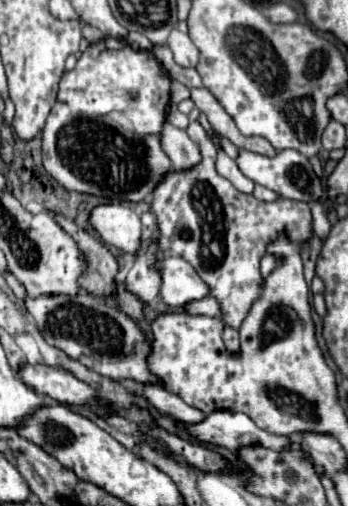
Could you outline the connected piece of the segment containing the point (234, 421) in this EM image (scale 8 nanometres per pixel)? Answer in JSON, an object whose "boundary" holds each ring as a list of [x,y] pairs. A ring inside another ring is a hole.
{"boundary":[[[214,411],[208,415],[206,421],[198,425],[190,425],[188,431],[204,443],[222,445],[226,449],[242,449],[252,445],[262,445],[274,451],[286,451],[292,447],[290,435],[274,435],[268,433],[244,415],[244,413],[230,413],[230,411]]]}

